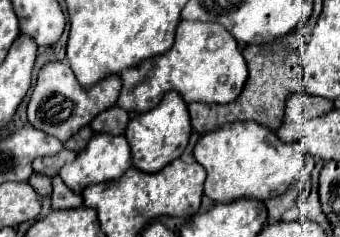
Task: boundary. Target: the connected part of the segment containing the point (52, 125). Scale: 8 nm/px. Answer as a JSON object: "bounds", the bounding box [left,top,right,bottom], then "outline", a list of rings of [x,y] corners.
{"bounds":[28,61,122,141],"outline":[[[50,61],[46,63],[36,79],[36,87],[30,95],[28,103],[28,123],[36,129],[42,129],[60,141],[68,141],[72,135],[76,135],[82,127],[86,127],[94,115],[98,115],[102,109],[108,109],[116,105],[118,93],[120,93],[122,81],[120,75],[110,75],[92,85],[90,89],[82,89],[78,81],[74,83],[74,73],[70,69],[68,61]]]}

